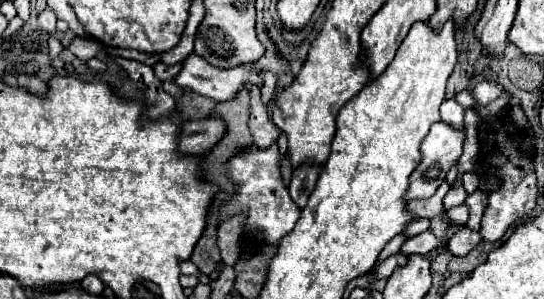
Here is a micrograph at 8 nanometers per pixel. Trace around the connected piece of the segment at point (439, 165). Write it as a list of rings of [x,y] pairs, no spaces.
[[[442,121],[434,123],[428,137],[422,141],[422,163],[414,169],[414,175],[410,175],[410,187],[406,189],[404,201],[432,197],[452,163],[462,155],[462,143],[464,133],[454,131]]]

